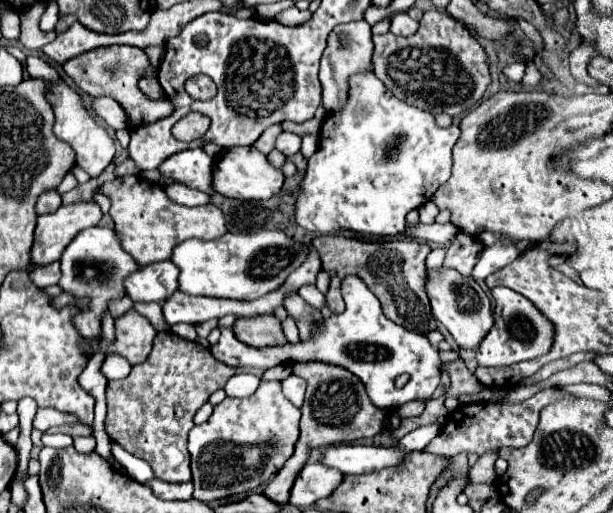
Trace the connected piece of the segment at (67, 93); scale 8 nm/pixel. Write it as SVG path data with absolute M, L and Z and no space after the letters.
M28 56L26 58L26 70L34 78L44 78L48 82L54 82L54 86L52 86L52 90L48 94L48 100L50 100L50 104L54 108L54 114L56 114L54 132L56 132L56 136L60 140L68 142L74 148L74 152L76 152L76 164L82 170L86 170L92 178L98 178L104 172L104 168L114 160L114 140L106 134L104 128L100 128L92 120L92 116L86 112L86 108L82 104L82 98L58 76L58 72L56 72L54 66L50 66L40 56Z

